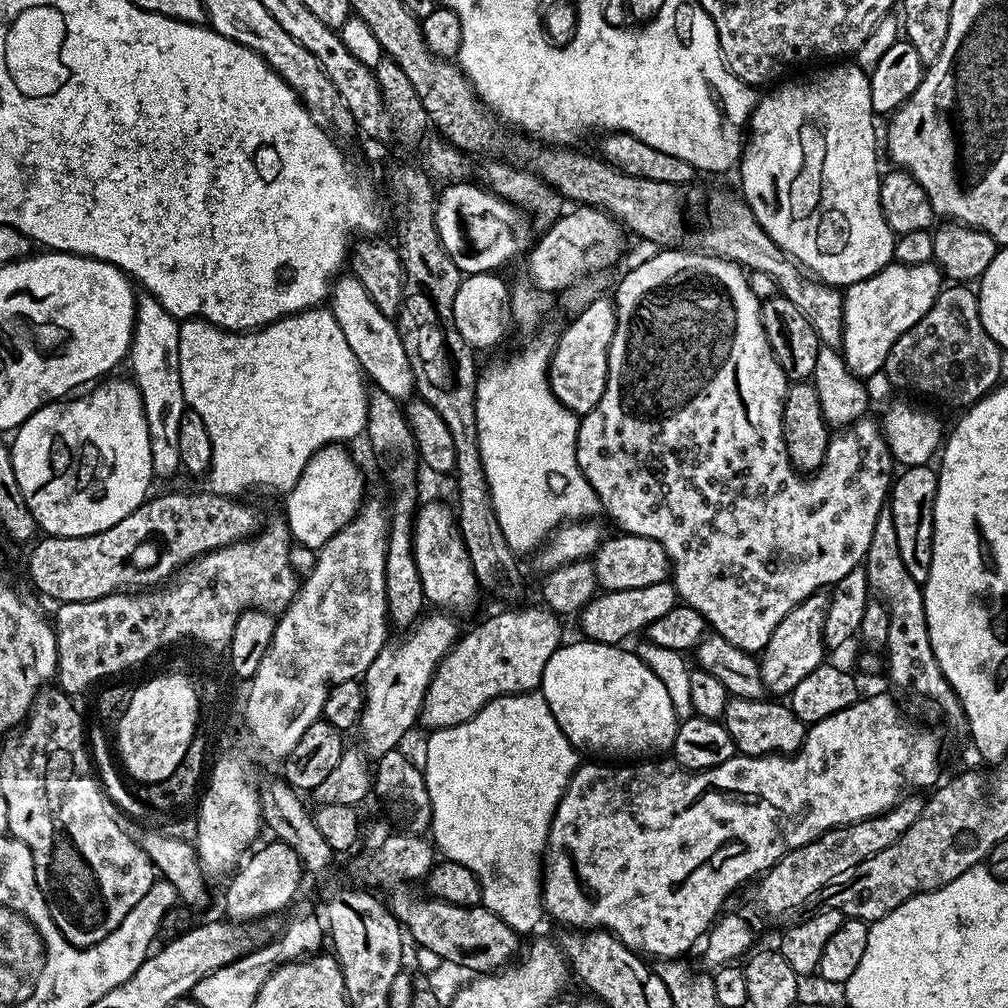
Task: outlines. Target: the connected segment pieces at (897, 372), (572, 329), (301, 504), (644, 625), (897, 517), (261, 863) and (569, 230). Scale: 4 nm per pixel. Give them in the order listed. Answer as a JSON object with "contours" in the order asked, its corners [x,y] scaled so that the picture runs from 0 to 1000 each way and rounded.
{"contours":[[[[952,280],[934,285],[927,304],[887,339],[875,366],[887,384],[926,393],[937,401],[963,403],[993,380],[994,346],[974,323],[972,299],[960,286]]],[[[591,297],[567,313],[560,330],[550,337],[548,355],[544,359],[544,378],[548,389],[569,410],[589,407],[601,387],[603,348],[611,326],[611,303],[606,297]]],[[[325,440],[313,448],[308,458],[304,458],[304,466],[300,466],[290,487],[285,489],[283,496],[286,497],[282,500],[281,511],[290,528],[291,537],[297,543],[299,540],[309,546],[317,545],[353,513],[363,495],[361,472],[343,445],[335,440]]],[[[658,575],[649,577],[649,581],[633,581],[633,585],[609,585],[608,587],[596,586],[573,608],[575,623],[580,632],[590,635],[592,639],[620,638],[622,631],[630,627],[638,628],[653,613],[661,613],[665,605],[669,605],[673,598],[670,578]]],[[[924,459],[898,463],[886,475],[883,485],[883,503],[887,510],[887,523],[891,529],[891,547],[903,573],[916,581],[923,569],[925,535],[927,534],[927,498],[931,490],[931,468]]],[[[269,836],[263,841],[255,840],[225,874],[227,877],[226,886],[222,889],[222,901],[231,914],[250,915],[246,913],[254,913],[257,909],[270,909],[273,905],[280,904],[293,891],[294,884],[298,881],[298,868],[303,868],[304,862],[297,847],[287,837]]],[[[571,204],[566,208],[568,210],[553,213],[549,217],[553,218],[537,232],[536,239],[534,234],[523,251],[524,274],[528,277],[526,282],[529,287],[555,291],[578,275],[594,271],[594,266],[605,265],[611,257],[612,261],[620,249],[621,230],[611,215],[598,206],[586,204]]]]}

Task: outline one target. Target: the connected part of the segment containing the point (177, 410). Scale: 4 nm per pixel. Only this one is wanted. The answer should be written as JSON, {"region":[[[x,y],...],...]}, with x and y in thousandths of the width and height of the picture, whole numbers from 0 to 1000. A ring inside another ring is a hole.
{"region":[[[143,292],[135,300],[135,322],[131,325],[130,376],[141,395],[150,437],[152,473],[171,472],[180,467],[177,454],[177,422],[185,408],[181,391],[181,367],[177,331],[179,318],[169,313],[152,294]]]}

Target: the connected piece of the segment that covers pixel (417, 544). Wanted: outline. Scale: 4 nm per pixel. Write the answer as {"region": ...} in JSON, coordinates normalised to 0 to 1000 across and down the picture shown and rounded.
{"region":[[[440,500],[416,501],[409,525],[409,549],[413,552],[421,594],[426,600],[434,599],[437,602],[434,604],[447,605],[449,608],[460,607],[471,601],[472,594],[478,591],[478,584],[472,577],[470,562],[456,532],[454,512],[449,505],[447,508]]]}

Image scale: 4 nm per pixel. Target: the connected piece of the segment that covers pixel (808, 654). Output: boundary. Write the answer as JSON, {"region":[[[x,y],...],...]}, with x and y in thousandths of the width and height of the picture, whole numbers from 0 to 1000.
{"region":[[[820,586],[809,587],[786,605],[764,631],[764,637],[753,652],[758,682],[763,688],[771,687],[766,688],[774,692],[781,691],[788,685],[788,681],[792,681],[792,677],[796,677],[796,673],[804,669],[804,665],[818,658],[817,622],[822,596],[823,591]]]}

